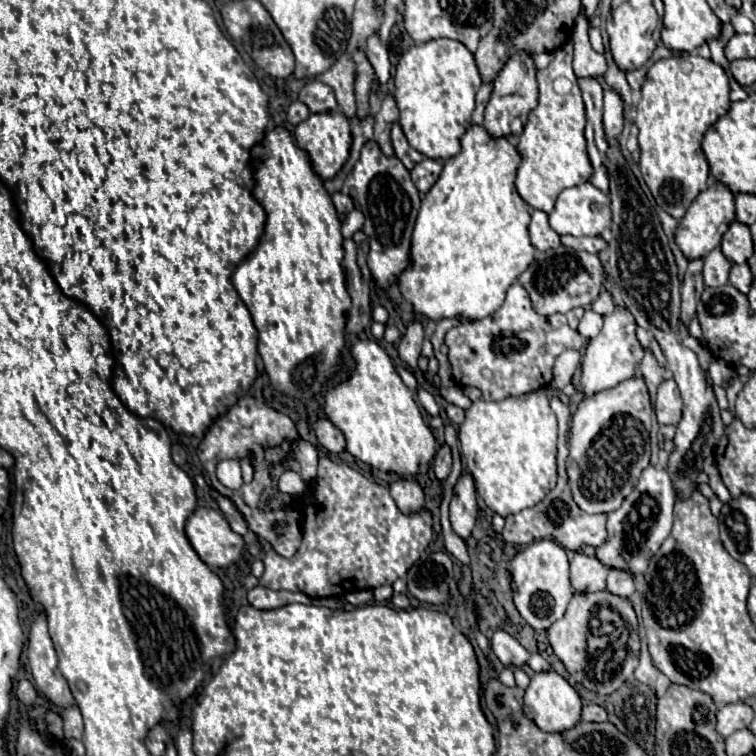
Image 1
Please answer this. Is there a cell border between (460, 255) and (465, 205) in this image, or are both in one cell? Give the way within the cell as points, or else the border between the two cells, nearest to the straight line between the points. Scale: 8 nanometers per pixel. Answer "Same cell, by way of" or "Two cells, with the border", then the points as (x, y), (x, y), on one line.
Same cell, by way of (463, 230)

